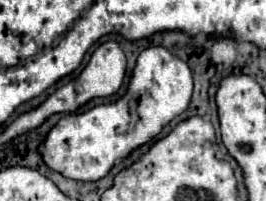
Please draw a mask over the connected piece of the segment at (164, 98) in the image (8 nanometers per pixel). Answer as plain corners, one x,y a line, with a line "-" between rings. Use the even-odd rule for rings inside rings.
151,46
137,56
127,92
113,104
99,104
87,112
73,112
49,130
39,146
39,154
47,168
63,174
65,178
93,182
103,178
115,160
129,156
129,152
153,136
165,124
179,116
191,102
193,78
189,66
163,46

